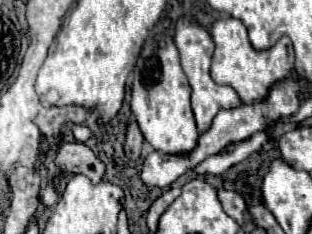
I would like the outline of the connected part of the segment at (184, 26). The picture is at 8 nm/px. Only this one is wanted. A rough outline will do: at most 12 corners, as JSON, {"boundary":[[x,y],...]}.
{"boundary":[[182,18],[176,48],[192,86],[198,132],[222,108],[240,106],[234,88],[210,76],[214,42]]}

